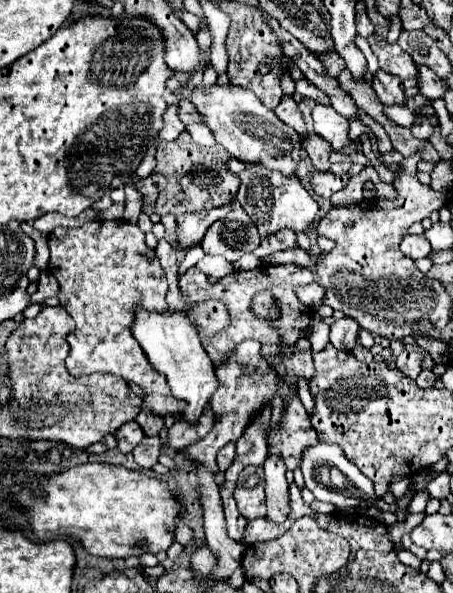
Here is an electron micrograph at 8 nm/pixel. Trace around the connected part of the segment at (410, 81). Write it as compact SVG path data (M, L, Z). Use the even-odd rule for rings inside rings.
M378 34L368 38L368 44L372 52L378 56L380 68L386 70L388 74L398 76L404 82L404 94L408 94L408 98L414 98L418 94L418 86L416 86L418 72L414 60L404 50L400 50L396 42L392 44L386 38L380 38Z

